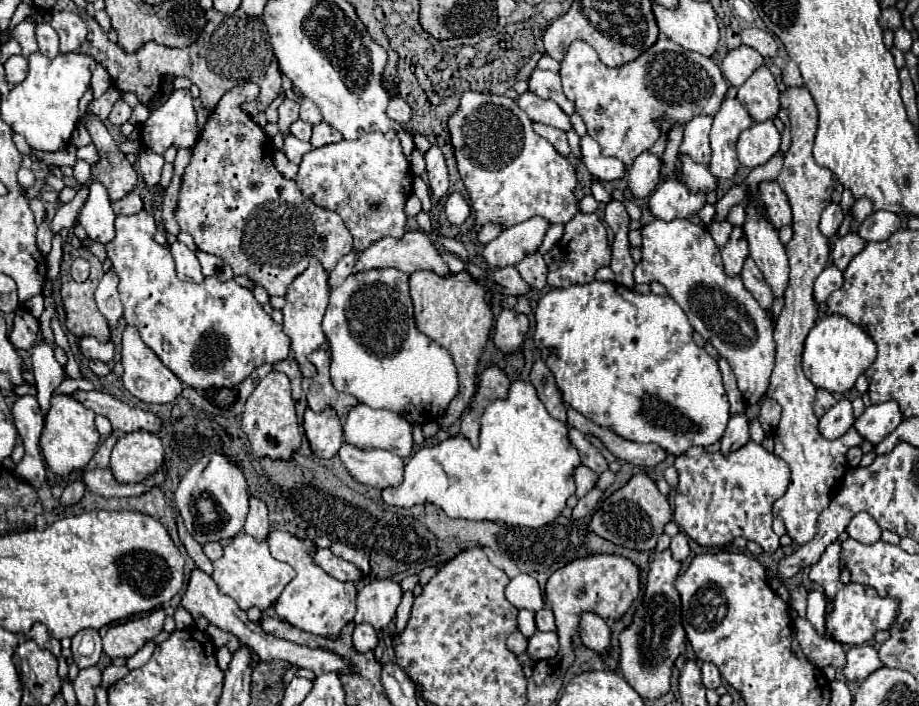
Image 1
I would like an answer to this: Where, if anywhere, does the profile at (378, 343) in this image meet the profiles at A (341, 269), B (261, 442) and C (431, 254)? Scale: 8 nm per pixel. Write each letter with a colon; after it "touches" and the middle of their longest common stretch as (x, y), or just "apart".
A: touches (342, 282)
B: apart
C: touches (382, 268)

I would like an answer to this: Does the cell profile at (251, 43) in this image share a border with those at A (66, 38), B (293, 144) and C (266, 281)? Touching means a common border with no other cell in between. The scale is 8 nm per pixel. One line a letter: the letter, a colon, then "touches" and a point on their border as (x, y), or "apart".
A: touches (83, 20)
B: apart
C: touches (236, 86)

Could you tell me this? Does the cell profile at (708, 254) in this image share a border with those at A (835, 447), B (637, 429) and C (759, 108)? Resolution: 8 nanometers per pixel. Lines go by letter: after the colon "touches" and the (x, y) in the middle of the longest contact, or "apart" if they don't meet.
A: touches (774, 357)
B: touches (682, 309)
C: apart

